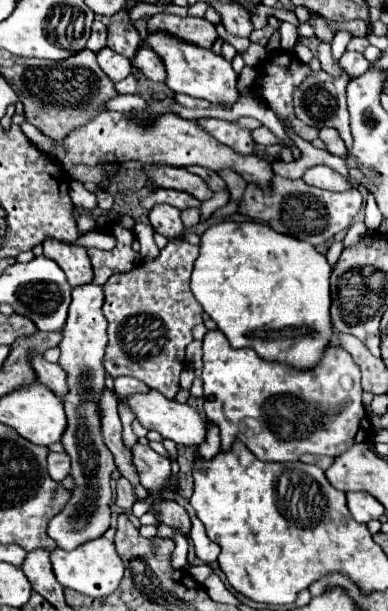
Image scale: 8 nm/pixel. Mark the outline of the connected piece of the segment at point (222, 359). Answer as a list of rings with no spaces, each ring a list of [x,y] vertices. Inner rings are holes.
[[[210,329],[202,343],[204,413],[210,419],[208,437],[198,445],[204,459],[212,459],[220,451],[220,439],[222,449],[230,449],[230,443],[240,439],[262,461],[298,461],[306,453],[338,457],[356,441],[370,439],[372,429],[362,403],[360,369],[344,349],[330,345],[316,367],[294,371],[286,363],[262,359],[254,349],[230,347],[218,329]],[[248,419],[254,419],[256,425],[248,427]]]

